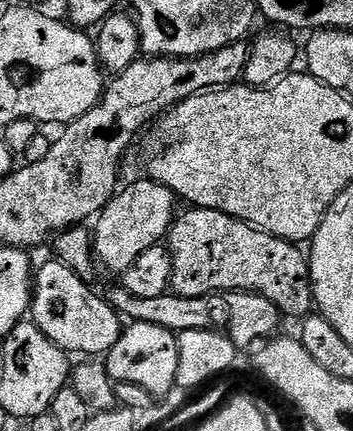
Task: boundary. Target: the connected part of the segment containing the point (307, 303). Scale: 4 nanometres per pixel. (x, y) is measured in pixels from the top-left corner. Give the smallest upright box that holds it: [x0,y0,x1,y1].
[168,207,315,317]

